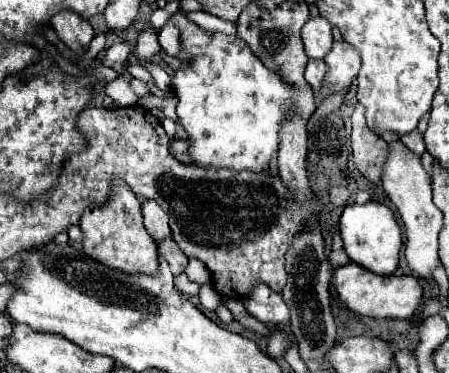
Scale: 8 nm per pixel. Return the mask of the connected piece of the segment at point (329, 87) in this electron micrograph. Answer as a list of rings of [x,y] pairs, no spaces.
[[[344,40],[334,42],[332,50],[326,56],[326,66],[328,66],[328,72],[326,72],[322,90],[316,92],[318,102],[334,94],[340,94],[352,84],[352,80],[358,76],[358,70],[360,70],[360,56]]]

